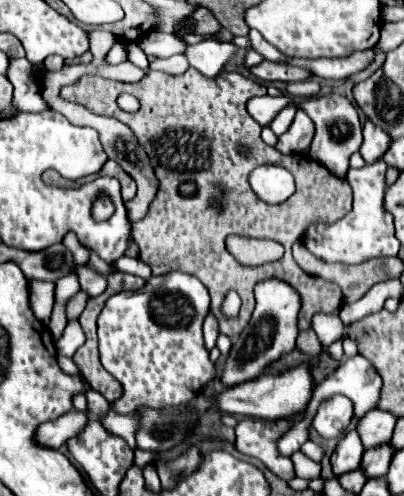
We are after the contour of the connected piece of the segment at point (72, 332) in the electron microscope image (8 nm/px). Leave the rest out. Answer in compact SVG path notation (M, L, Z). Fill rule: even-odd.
M70 320L66 325L64 334L58 338L58 354L62 356L74 356L74 352L84 344L86 336L78 320Z

